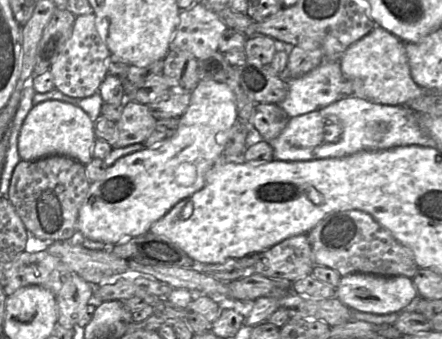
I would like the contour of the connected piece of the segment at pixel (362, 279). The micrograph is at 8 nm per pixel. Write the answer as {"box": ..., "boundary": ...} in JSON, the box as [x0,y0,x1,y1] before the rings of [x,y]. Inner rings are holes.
{"box":[336,273,418,315],"boundary":[[[352,273],[342,276],[336,290],[337,298],[352,311],[380,315],[401,312],[418,296],[411,278],[366,273]]]}

